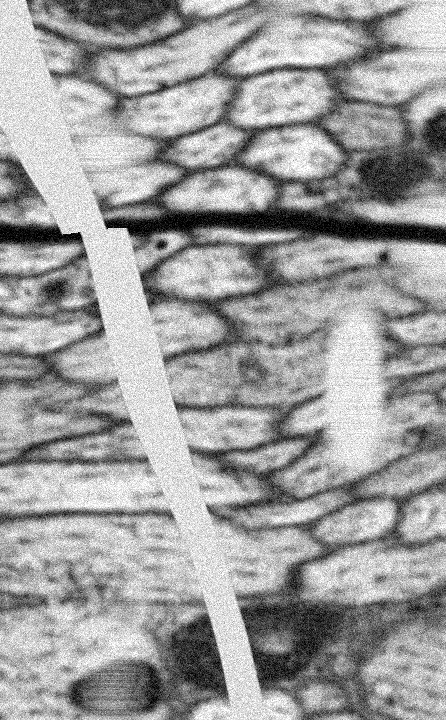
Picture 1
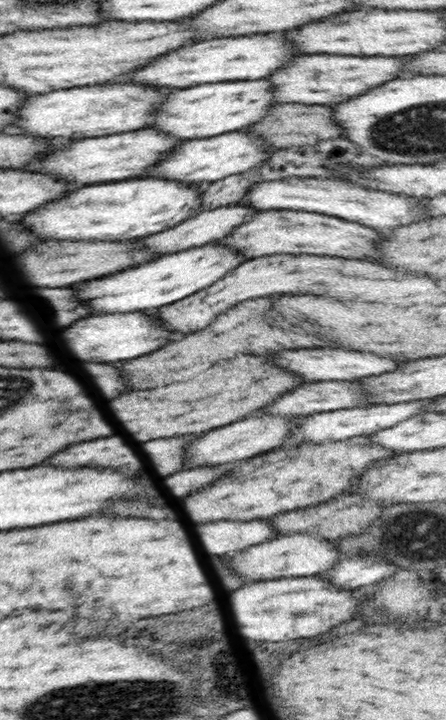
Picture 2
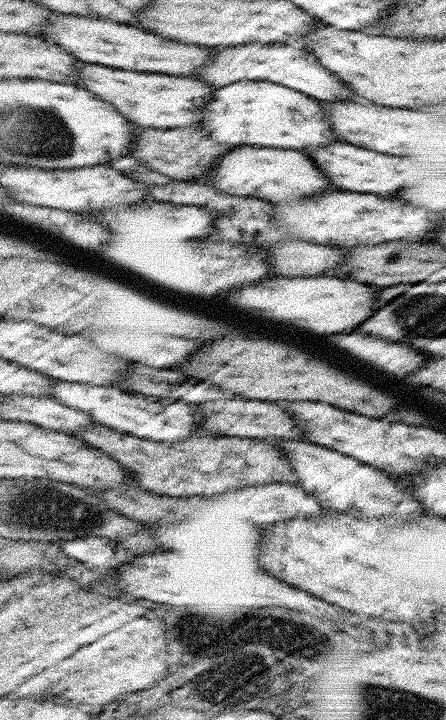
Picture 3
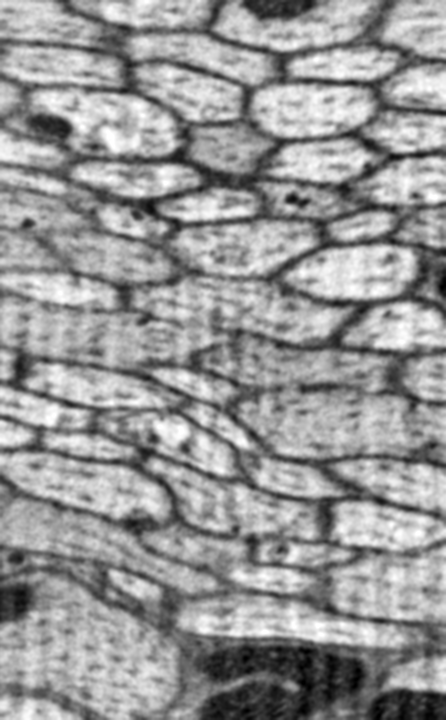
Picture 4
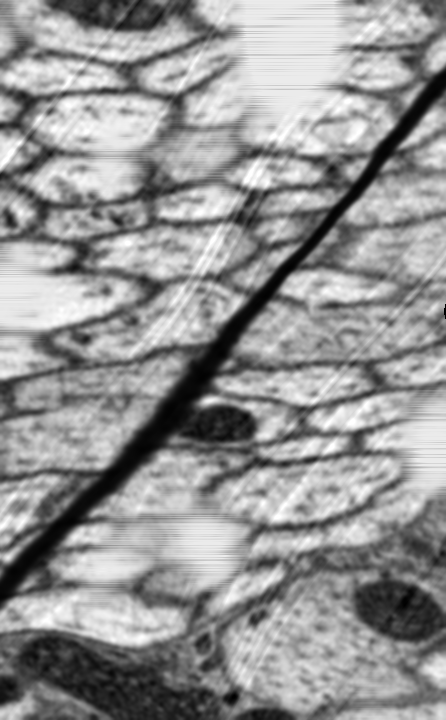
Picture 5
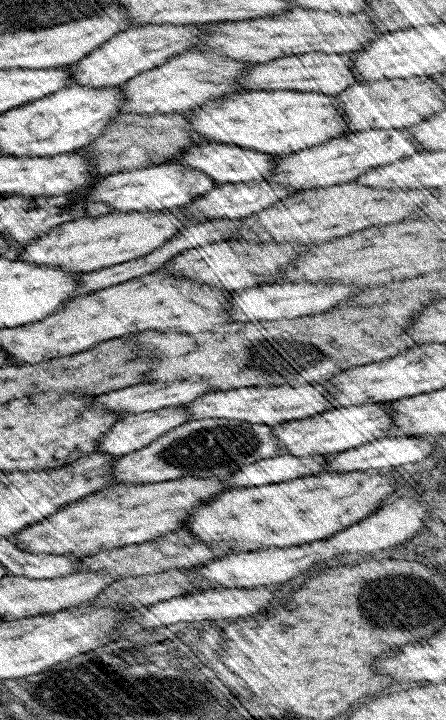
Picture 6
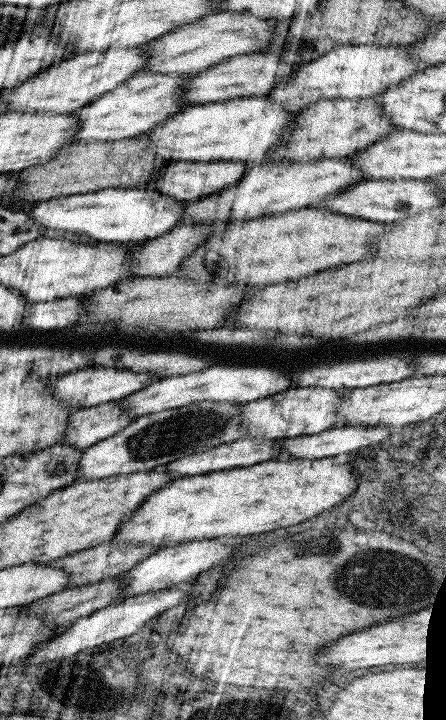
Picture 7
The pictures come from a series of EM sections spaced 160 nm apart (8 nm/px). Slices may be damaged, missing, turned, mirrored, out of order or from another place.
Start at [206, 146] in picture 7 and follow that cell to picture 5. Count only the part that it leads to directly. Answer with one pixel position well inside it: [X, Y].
[309, 122]

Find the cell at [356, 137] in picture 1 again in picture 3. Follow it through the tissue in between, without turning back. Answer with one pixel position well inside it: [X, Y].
[181, 155]

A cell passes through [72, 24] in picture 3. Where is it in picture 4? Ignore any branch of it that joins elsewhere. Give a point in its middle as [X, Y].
[200, 51]

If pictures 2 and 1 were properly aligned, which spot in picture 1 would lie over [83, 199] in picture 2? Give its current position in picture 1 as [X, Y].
[145, 193]

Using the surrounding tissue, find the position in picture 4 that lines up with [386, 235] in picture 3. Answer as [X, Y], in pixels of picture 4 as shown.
[389, 199]

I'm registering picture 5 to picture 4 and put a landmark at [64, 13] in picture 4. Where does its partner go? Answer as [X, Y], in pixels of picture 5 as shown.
[390, 8]

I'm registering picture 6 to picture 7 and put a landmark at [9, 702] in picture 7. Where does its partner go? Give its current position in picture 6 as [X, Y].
[6, 715]

